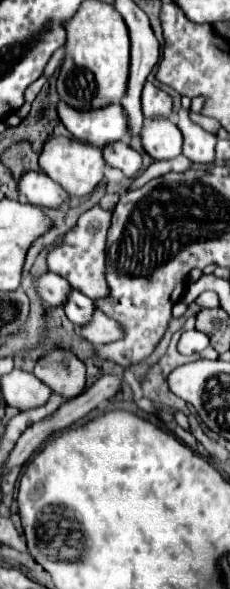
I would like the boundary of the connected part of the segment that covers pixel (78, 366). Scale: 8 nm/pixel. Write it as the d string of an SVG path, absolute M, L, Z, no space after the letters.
M53 351L35 365L35 375L47 383L55 393L73 399L85 389L85 365L75 355L65 359L65 351Z

